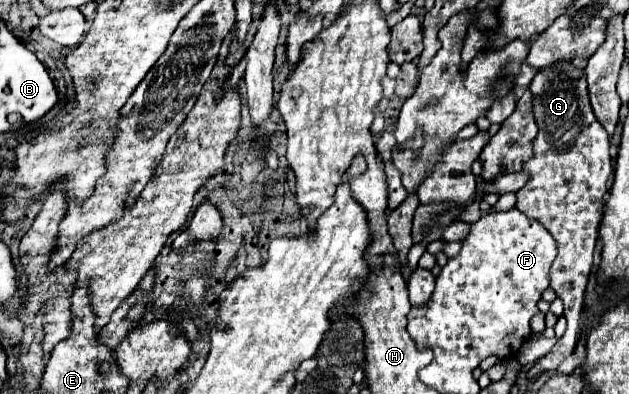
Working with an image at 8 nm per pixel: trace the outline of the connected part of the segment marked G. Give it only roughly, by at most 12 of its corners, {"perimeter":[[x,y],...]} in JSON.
{"perimeter":[[584,70],[530,82],[538,138],[516,208],[556,240],[550,288],[568,328],[530,372],[578,340],[612,174]]}

